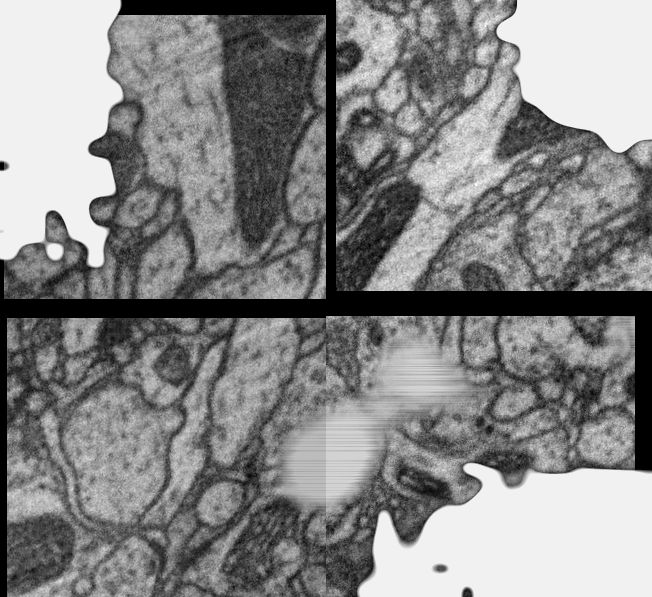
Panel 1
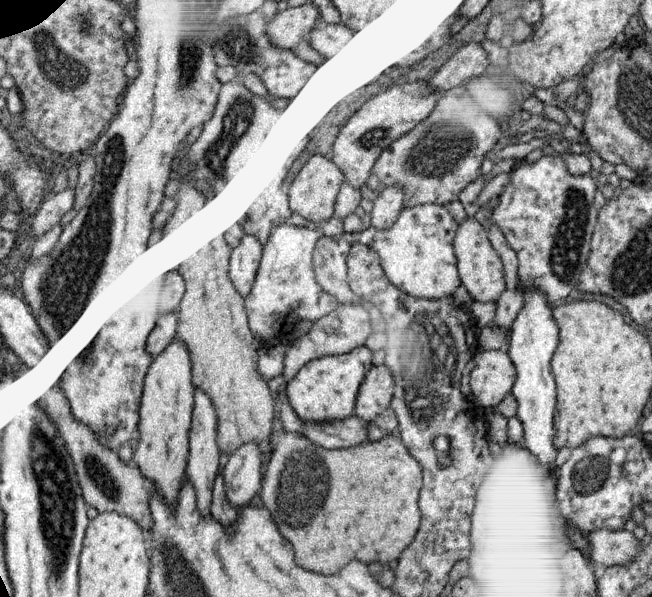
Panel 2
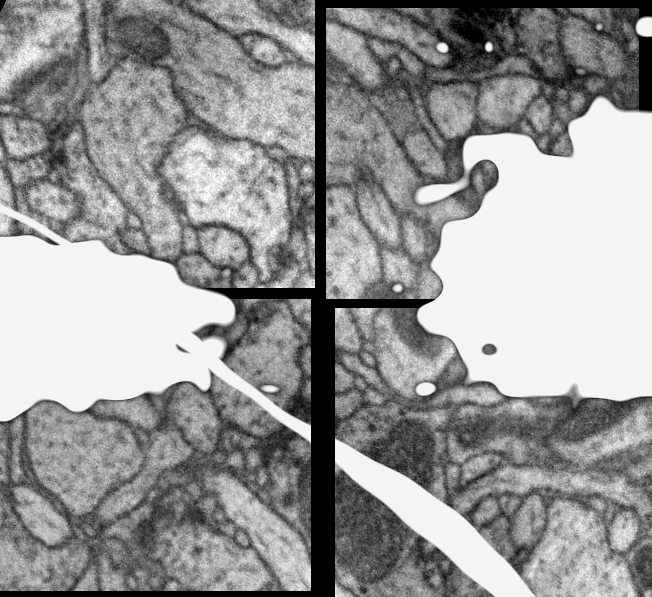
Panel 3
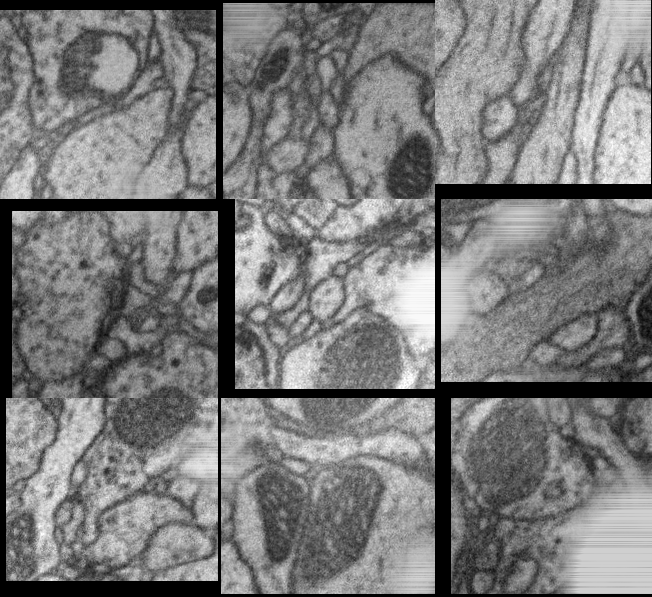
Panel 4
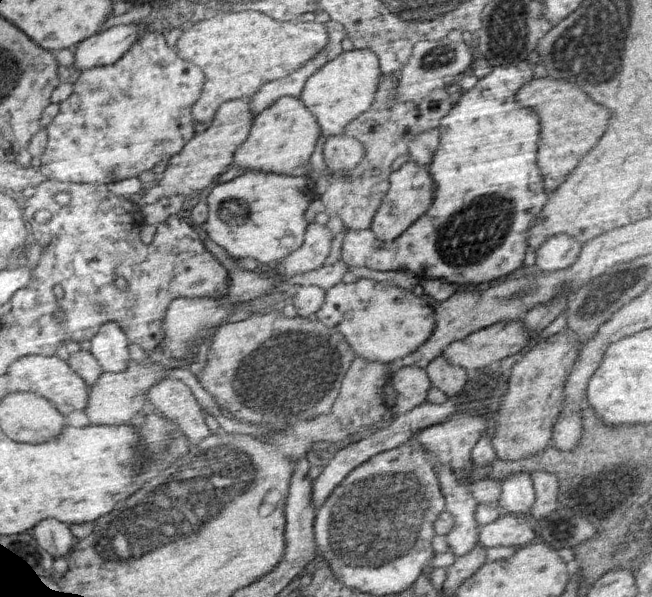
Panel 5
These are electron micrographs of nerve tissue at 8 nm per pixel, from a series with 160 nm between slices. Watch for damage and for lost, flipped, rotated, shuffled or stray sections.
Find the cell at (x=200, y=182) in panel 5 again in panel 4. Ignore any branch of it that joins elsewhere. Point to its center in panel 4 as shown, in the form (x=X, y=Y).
(x=159, y=181)

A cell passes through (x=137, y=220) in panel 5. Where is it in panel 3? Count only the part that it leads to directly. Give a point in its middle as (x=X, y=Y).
(x=362, y=497)

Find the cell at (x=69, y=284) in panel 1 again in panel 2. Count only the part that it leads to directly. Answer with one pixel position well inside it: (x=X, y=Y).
(x=347, y=327)

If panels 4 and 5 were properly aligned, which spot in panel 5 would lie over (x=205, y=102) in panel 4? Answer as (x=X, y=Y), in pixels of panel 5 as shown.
(x=348, y=62)

